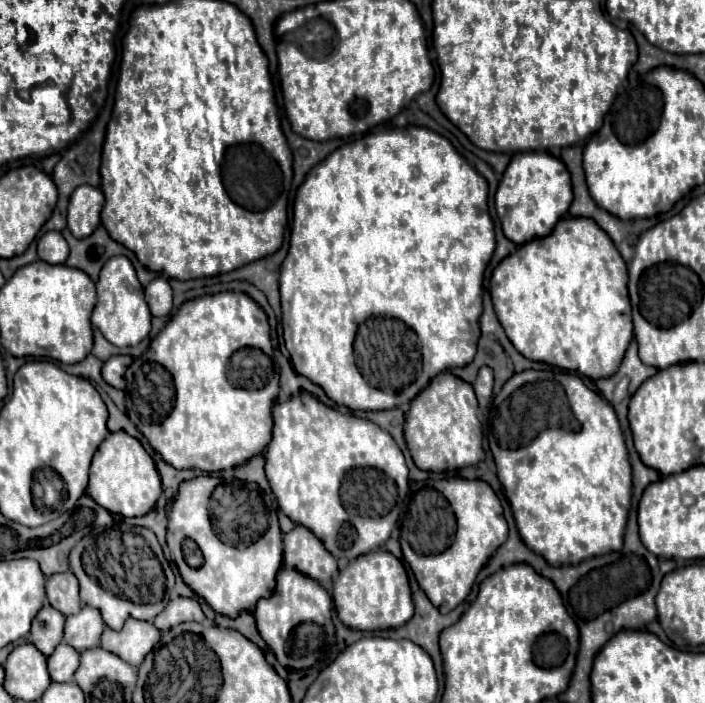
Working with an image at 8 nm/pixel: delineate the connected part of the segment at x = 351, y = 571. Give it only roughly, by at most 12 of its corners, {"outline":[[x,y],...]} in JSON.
{"outline":[[385,548],[333,582],[337,618],[373,632],[403,626],[413,600]]}

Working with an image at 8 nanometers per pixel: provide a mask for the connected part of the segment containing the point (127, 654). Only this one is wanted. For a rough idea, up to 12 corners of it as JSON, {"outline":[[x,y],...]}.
{"outline":[[129,618],[119,632],[105,628],[101,646],[139,666],[161,634]]}

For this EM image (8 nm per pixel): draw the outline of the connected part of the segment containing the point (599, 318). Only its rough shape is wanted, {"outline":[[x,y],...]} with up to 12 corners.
{"outline":[[563,218],[491,276],[519,354],[591,380],[633,338],[627,266]]}

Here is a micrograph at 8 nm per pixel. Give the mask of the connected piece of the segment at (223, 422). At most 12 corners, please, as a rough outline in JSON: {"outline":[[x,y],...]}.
{"outline":[[243,292],[185,302],[127,416],[177,470],[271,440],[279,372]]}

